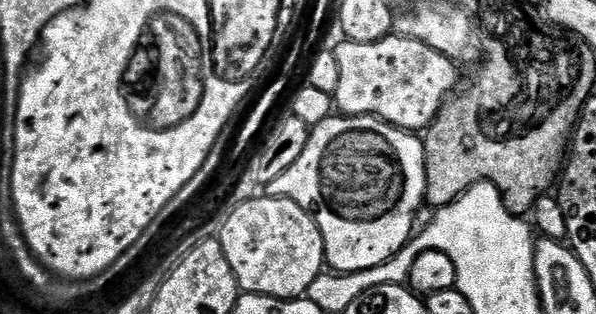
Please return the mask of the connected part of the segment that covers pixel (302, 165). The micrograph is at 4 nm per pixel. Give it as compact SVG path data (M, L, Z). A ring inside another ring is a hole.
M331 115L313 126L304 152L288 171L281 173L268 190L271 197L292 199L314 216L324 239L326 265L337 274L368 271L392 259L415 232L414 220L426 199L426 147L421 136L411 130L389 125L379 117Z

